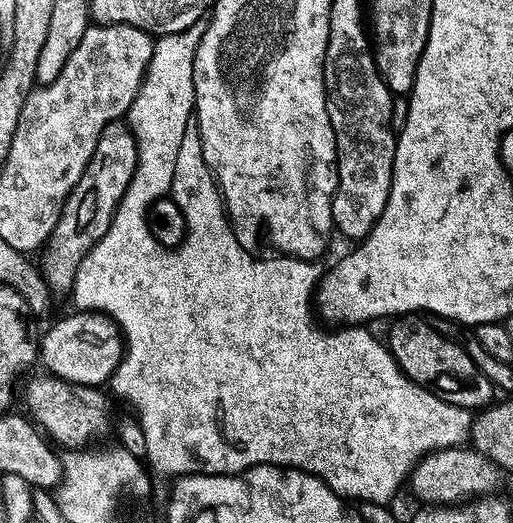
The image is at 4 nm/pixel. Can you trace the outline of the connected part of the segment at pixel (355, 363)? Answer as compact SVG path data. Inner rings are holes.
M201 20L179 34L160 36L154 42L152 61L149 62L145 79L133 99L127 112L127 122L136 137L137 167L127 193L121 199L109 231L96 243L79 265L77 276L73 282L71 298L77 311L95 311L109 316L121 329L125 354L121 364L115 369L111 380L112 394L126 399L137 410L141 418L141 427L149 438L150 447L146 449L144 458L154 471L170 471L170 476L176 477L182 473L201 472L211 475L227 475L245 471L248 467L271 463L286 469L300 469L317 475L329 486L334 493L346 500L358 502L376 502L388 504L389 498L400 489L401 483L406 482L407 473L415 466L415 456L421 457L430 451L443 447L461 445L470 438L474 416L464 407L456 407L439 397L435 397L426 387L420 387L407 378L401 367L394 361L388 346L375 339L364 326L349 325L340 328L341 331L325 331L313 325L311 295L320 284L323 269L319 263L296 257L278 256L279 259L255 259L253 253L238 243L232 224L228 220L216 179L203 161L202 139L199 137L198 119L194 114L194 53L201 40L206 22ZM172 187L173 198L182 207L185 224L189 226L185 238L175 246L161 242L152 231L149 214L154 203L164 198Z

